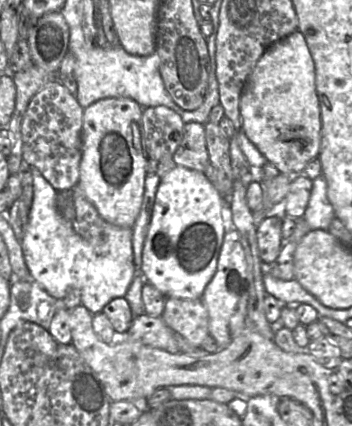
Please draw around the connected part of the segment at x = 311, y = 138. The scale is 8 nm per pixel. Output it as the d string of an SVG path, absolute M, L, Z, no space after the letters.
M299 30L273 44L260 58L241 96L240 113L245 134L280 173L288 176L303 174L308 163L319 158L321 114L315 65L305 37Z

